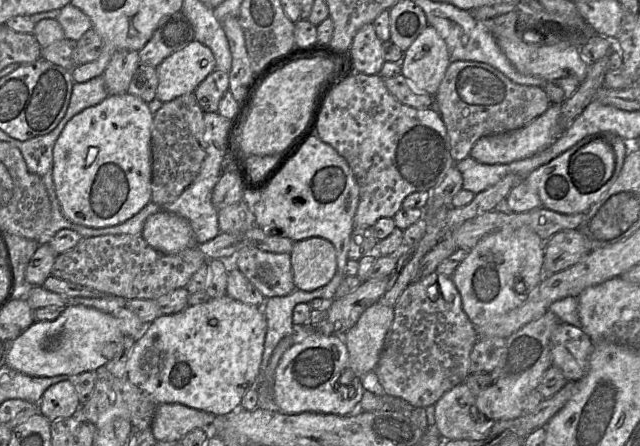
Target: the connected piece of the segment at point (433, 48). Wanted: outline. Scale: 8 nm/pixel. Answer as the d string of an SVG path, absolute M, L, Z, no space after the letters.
M428 25L404 52L401 74L421 93L434 96L450 63L445 41Z

